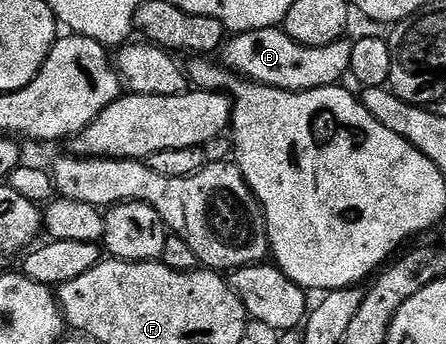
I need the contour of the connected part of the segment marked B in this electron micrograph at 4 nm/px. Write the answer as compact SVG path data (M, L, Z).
M281 27L265 28L264 30L240 32L233 38L227 39L220 52L220 60L225 67L255 84L267 84L269 88L282 88L285 92L307 92L313 88L329 88L337 85L341 81L338 79L349 73L353 45L353 39L343 38L326 46L313 48L297 44Z

